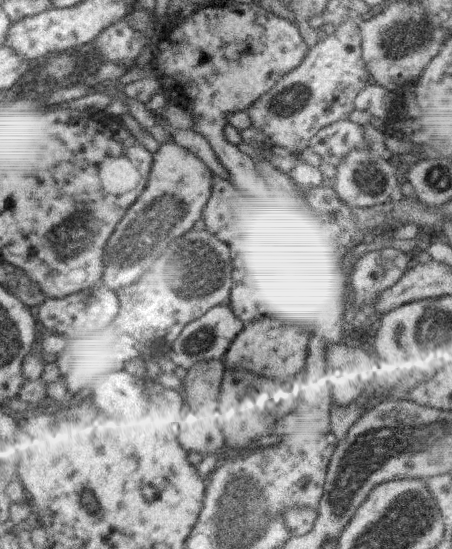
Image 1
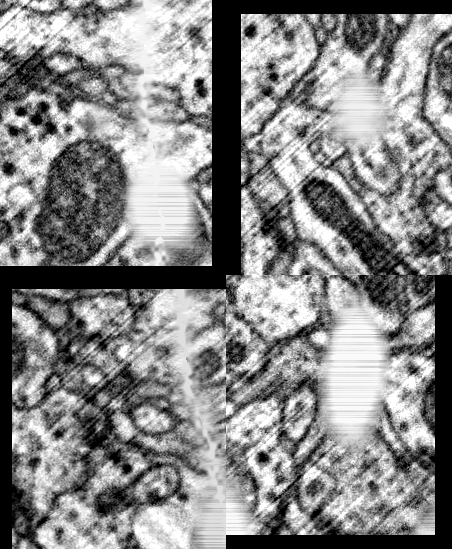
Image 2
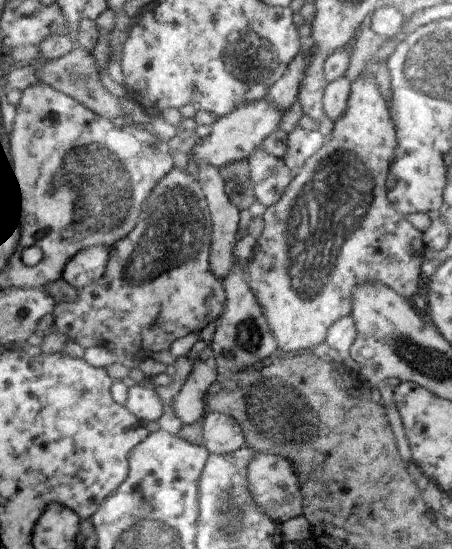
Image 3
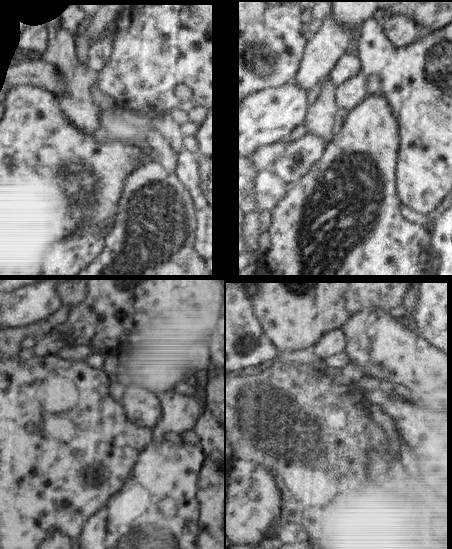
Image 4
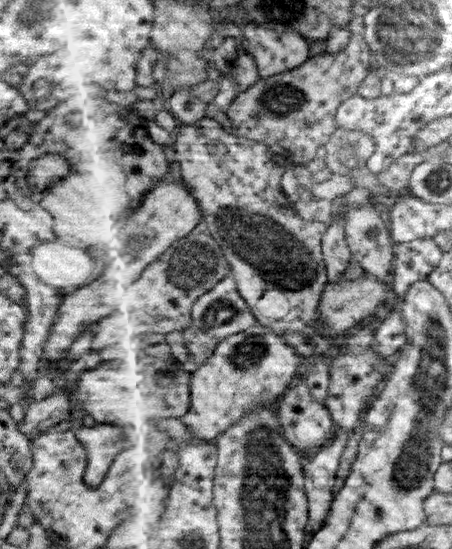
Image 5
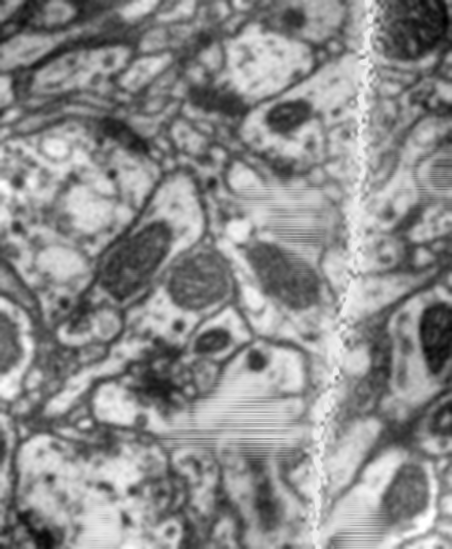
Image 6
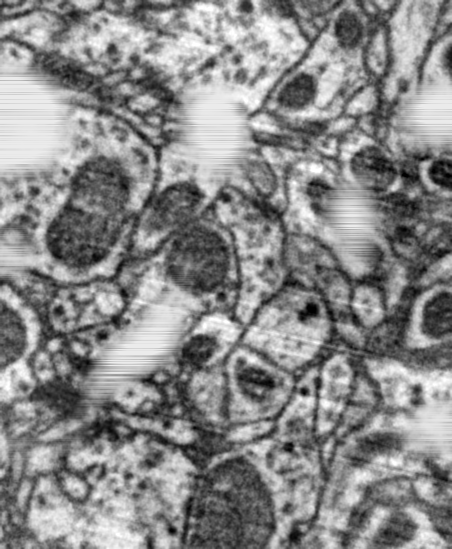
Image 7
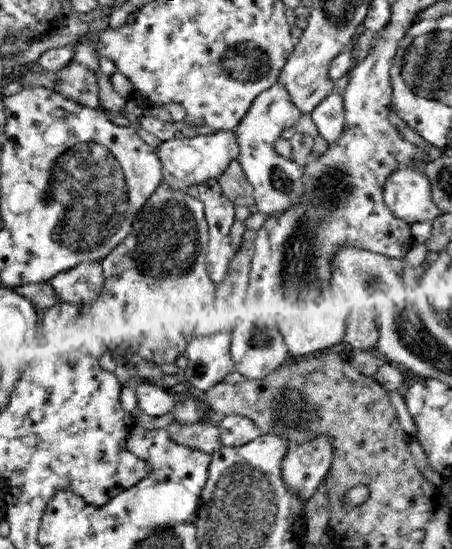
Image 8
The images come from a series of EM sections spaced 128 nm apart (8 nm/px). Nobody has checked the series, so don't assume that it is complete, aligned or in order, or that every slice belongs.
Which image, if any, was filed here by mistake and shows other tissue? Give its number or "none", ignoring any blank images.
none

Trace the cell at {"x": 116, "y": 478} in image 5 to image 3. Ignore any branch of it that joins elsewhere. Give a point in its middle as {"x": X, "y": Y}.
{"x": 147, "y": 533}

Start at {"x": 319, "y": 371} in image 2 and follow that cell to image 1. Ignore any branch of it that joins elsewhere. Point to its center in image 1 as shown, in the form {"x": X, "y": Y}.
{"x": 203, "y": 386}

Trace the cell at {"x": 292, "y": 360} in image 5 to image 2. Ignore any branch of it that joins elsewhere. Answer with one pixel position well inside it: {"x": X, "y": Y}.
{"x": 279, "y": 292}

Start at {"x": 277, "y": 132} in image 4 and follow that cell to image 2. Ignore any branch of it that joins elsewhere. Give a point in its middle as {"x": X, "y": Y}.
{"x": 176, "y": 152}

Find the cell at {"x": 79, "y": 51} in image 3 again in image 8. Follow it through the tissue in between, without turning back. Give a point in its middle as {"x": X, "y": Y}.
{"x": 76, "y": 82}

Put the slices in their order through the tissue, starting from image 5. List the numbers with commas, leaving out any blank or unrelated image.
5, 6, 1, 7, 2, 8, 3, 4

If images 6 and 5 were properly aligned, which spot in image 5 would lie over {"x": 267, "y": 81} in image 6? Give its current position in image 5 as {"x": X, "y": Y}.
{"x": 267, "y": 62}

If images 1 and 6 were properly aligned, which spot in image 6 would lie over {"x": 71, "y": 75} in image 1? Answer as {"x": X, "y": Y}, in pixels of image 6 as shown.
{"x": 77, "y": 83}

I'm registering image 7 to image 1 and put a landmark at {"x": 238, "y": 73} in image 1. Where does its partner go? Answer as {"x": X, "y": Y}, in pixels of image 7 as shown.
{"x": 245, "y": 71}

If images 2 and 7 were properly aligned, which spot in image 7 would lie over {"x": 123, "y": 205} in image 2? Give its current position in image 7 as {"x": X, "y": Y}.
{"x": 135, "y": 207}

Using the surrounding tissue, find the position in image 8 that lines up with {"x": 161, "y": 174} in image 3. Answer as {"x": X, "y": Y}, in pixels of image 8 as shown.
{"x": 151, "y": 175}

